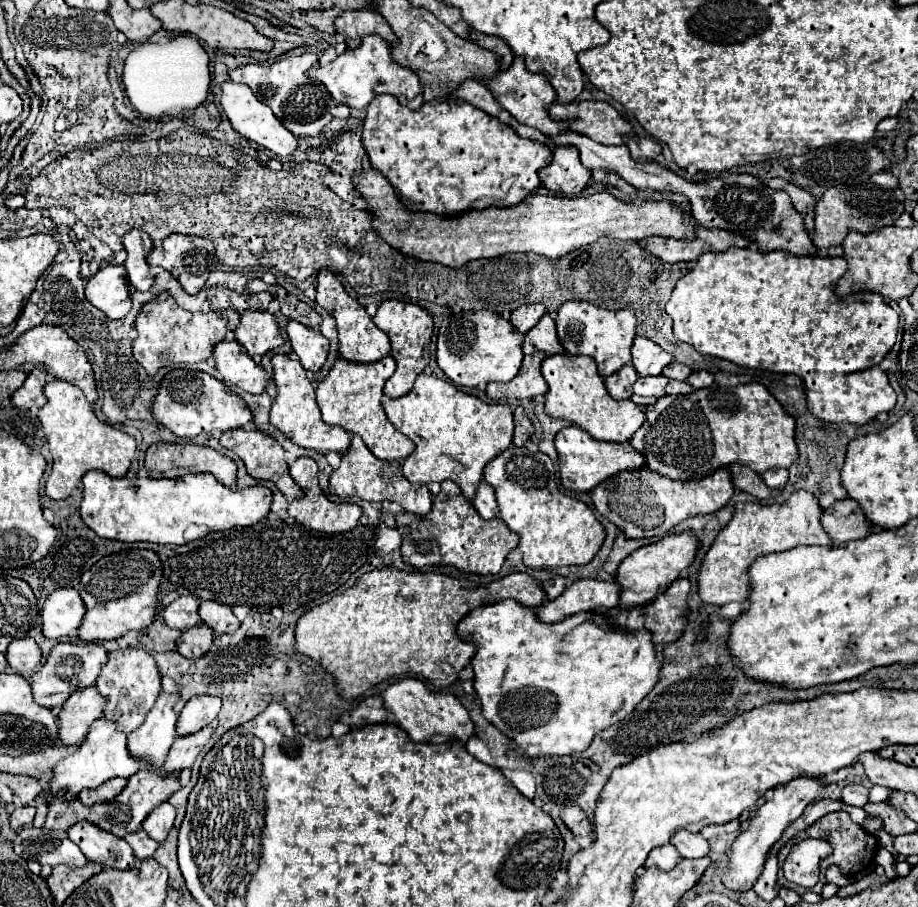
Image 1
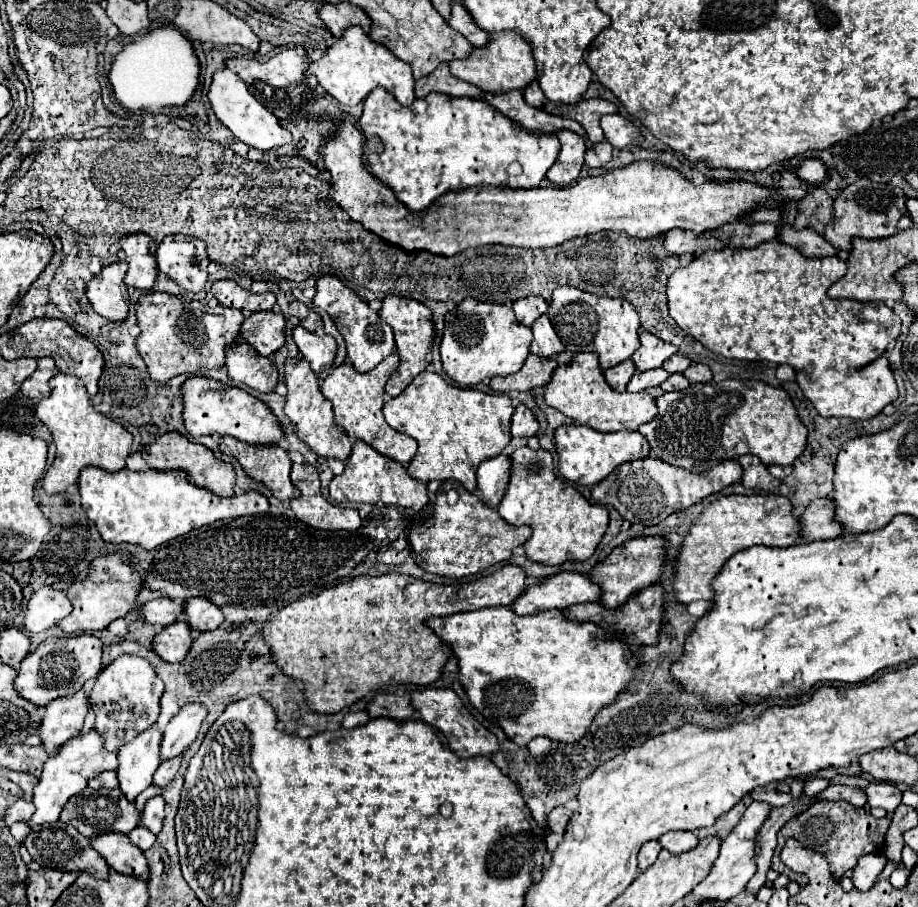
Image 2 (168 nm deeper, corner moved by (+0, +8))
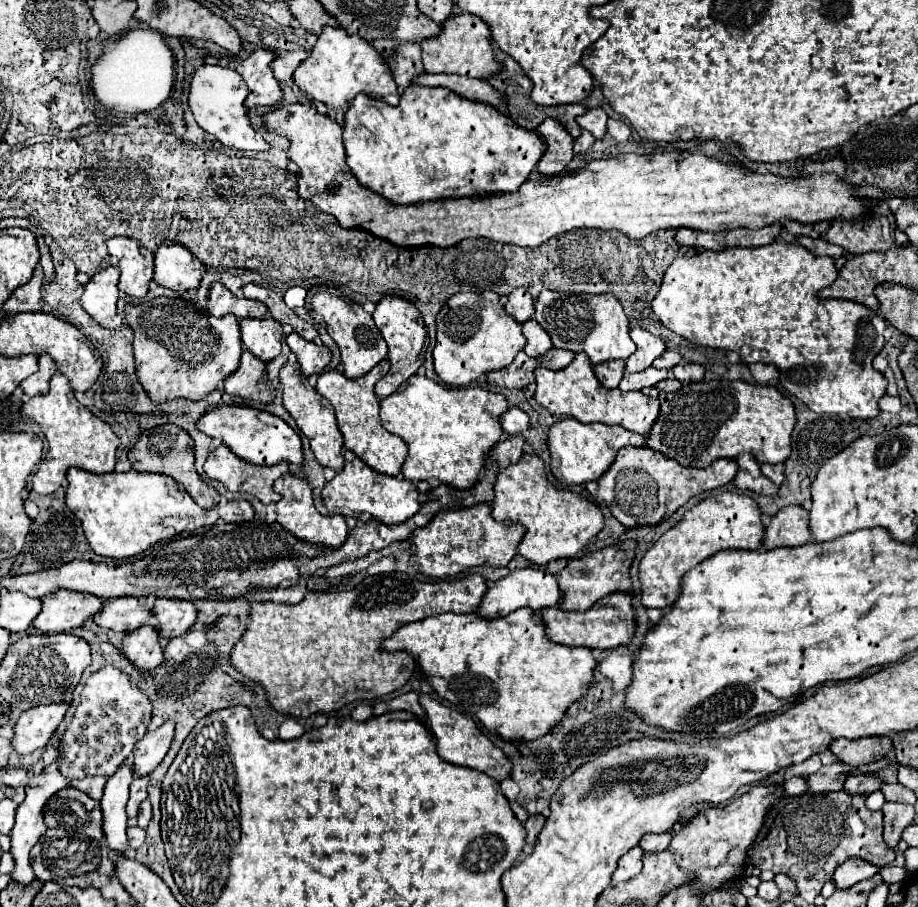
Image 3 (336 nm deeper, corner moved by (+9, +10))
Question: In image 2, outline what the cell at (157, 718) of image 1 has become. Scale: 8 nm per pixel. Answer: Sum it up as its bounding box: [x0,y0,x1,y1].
[117,724,163,800]

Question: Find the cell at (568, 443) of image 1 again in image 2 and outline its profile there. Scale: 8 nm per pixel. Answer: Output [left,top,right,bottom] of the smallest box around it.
[555,424,649,486]

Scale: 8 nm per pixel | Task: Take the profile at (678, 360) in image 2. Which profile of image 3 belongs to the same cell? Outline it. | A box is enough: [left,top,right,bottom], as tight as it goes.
[654,350,682,370]

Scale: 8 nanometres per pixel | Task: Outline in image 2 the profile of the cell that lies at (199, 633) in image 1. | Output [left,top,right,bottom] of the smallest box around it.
[153,622,193,662]

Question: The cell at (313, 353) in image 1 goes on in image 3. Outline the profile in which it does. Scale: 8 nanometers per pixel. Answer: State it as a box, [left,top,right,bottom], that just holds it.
[286,332,330,376]

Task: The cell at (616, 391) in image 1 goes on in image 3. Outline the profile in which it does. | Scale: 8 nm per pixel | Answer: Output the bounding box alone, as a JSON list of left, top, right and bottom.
[594,360,624,388]

